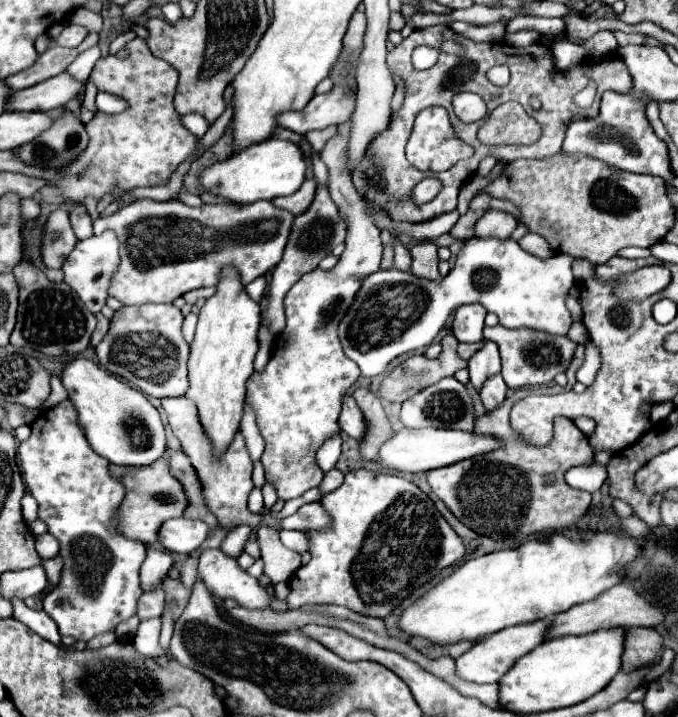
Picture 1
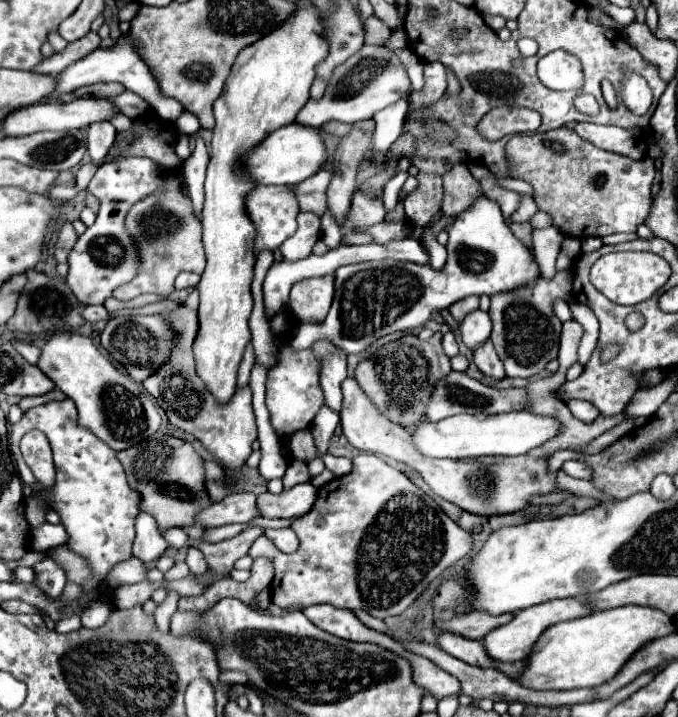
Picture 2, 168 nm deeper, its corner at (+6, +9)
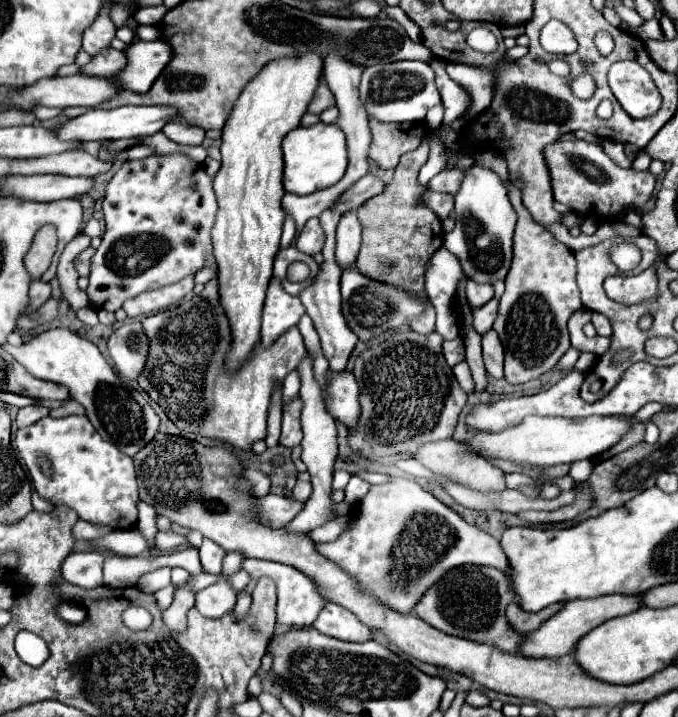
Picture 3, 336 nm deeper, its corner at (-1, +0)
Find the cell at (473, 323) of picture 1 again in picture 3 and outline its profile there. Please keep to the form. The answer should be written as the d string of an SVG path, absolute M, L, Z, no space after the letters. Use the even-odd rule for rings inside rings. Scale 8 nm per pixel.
M468 280L466 284L466 300L472 310L484 306L494 296L494 288L490 284L476 284L474 280Z

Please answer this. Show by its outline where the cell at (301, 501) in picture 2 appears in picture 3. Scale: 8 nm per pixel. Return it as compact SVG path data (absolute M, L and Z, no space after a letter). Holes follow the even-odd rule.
M298 480L296 482L296 486L294 486L294 490L292 490L292 500L300 500L302 504L308 500L312 496L312 486L310 486L310 482L302 482L302 480Z

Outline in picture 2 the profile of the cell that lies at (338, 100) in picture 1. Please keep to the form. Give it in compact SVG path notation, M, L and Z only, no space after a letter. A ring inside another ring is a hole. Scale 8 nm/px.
M363 45L361 51L357 51L357 55L349 57L347 63L335 71L333 81L327 87L323 99L319 99L319 101L309 99L305 103L305 107L297 115L297 121L319 129L323 123L327 123L331 119L343 121L343 123L373 119L373 115L377 111L393 105L395 101L409 95L411 91L413 91L413 87L411 87L407 69L391 49Z

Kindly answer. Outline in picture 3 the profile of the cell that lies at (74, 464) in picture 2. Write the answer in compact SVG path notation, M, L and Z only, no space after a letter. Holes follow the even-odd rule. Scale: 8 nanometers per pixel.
M64 416L64 418L42 418L36 424L22 428L16 432L16 448L26 462L26 468L32 476L32 484L36 492L48 492L48 500L52 504L68 504L72 510L76 510L80 520L86 520L90 524L100 524L112 530L118 528L132 528L138 522L138 512L136 512L136 500L138 498L138 486L136 486L136 472L132 458L122 454L114 444L108 444L106 440L100 438L96 428L90 424L86 416ZM38 454L44 454L52 462L52 478L44 478L40 468L36 466Z

